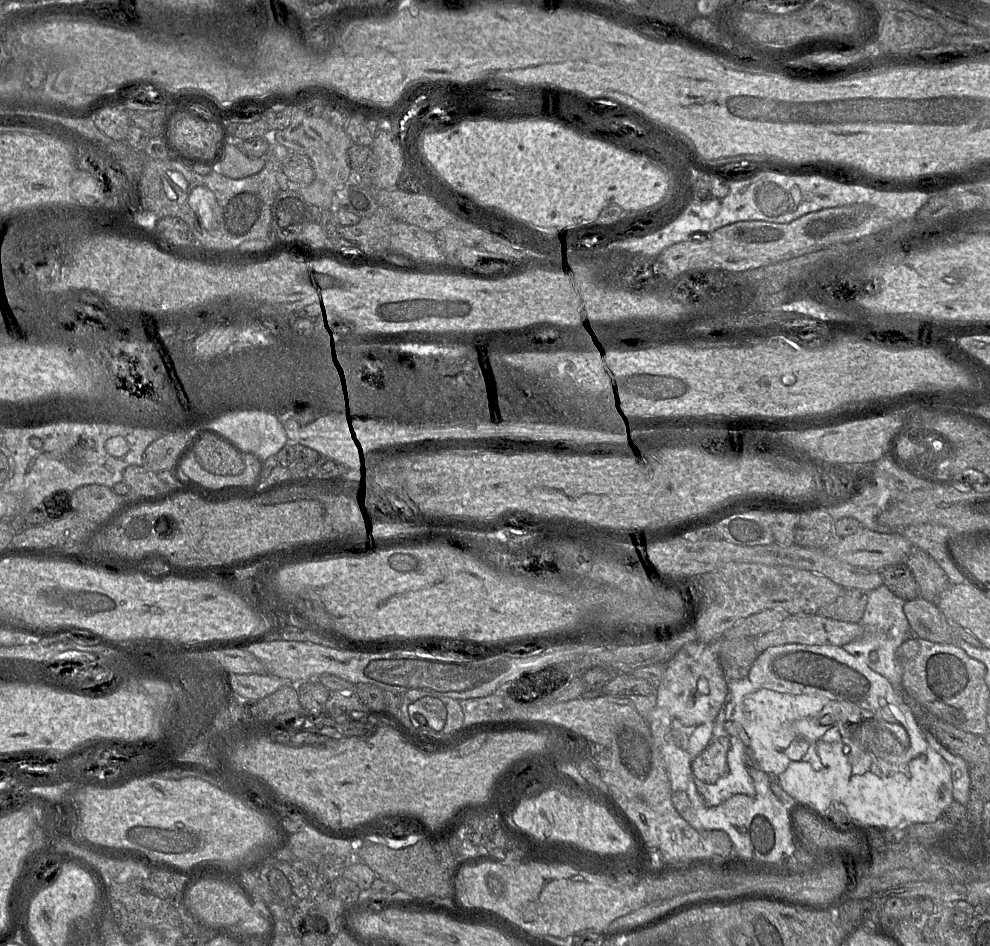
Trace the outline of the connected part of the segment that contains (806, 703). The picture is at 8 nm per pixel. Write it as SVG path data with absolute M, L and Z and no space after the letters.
M770 689L748 694L743 703L743 728L750 738L751 755L756 765L771 777L777 777L791 761L800 761L812 742L796 735L793 722L816 715L829 701L822 695L794 695Z

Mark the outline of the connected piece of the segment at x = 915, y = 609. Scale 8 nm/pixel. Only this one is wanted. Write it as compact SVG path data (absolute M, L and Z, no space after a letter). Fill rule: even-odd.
M922 597L908 600L903 611L916 637L940 644L953 642L952 623L934 602Z

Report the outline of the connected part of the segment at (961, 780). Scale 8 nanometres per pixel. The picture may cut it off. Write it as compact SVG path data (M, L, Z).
M924 729L924 735L934 745L934 751L936 751L950 767L953 800L966 806L970 795L970 766L961 757L949 752L928 730Z

